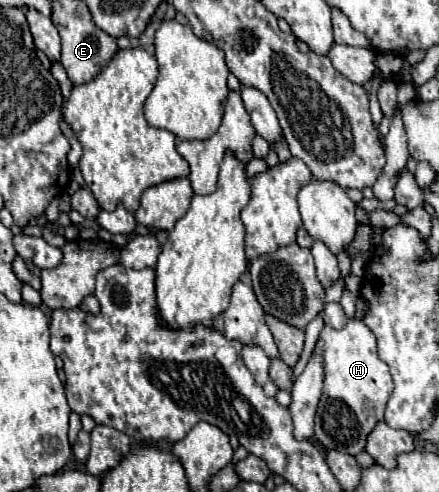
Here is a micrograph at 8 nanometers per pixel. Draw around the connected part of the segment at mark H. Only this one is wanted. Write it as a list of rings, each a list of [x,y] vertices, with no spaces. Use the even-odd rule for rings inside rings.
[[[350,318],[342,330],[324,326],[316,342],[316,350],[324,354],[324,392],[316,410],[314,436],[324,448],[334,448],[356,456],[364,450],[366,436],[378,420],[384,418],[386,402],[392,394],[392,376],[388,366],[378,358],[374,334],[356,318]],[[348,408],[354,412],[358,424],[348,424]]]

